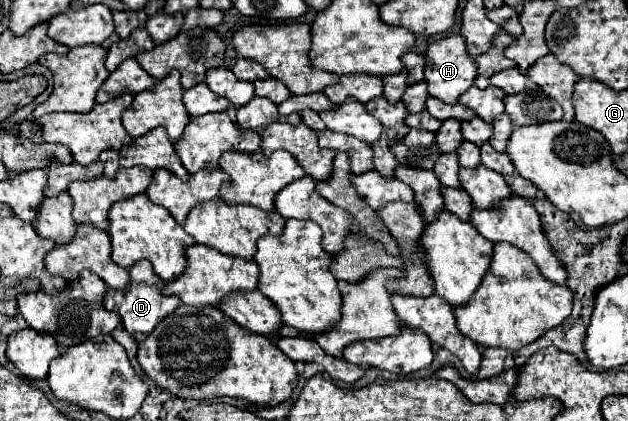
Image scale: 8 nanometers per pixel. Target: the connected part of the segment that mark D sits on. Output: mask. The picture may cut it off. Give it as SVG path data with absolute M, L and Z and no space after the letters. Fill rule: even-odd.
M141 260L137 262L137 266L129 268L129 276L131 276L131 288L127 288L125 292L113 292L109 290L105 296L105 308L109 312L117 312L123 320L123 326L129 334L151 334L155 330L155 326L167 318L169 314L173 314L173 310L179 306L179 300L173 296L165 296L161 290L165 286L165 282L161 278L155 276L153 266L149 260Z

